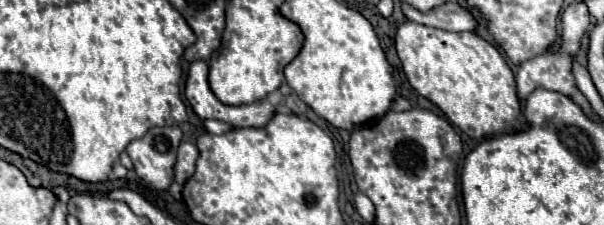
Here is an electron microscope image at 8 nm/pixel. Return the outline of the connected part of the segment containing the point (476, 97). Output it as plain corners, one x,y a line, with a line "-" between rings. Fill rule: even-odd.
407,21
397,27
397,37
395,37
395,47
397,55
403,63
403,71
411,83
411,87
433,101
447,117
449,121
459,127
463,133
467,133
471,139
485,139
491,135
501,135
501,133
515,133
527,127
521,111
521,101
517,97
517,85
515,85
515,75
511,67
507,65
505,57
485,39
481,39
475,33
453,33
453,31
443,31
427,25
419,25
413,21

